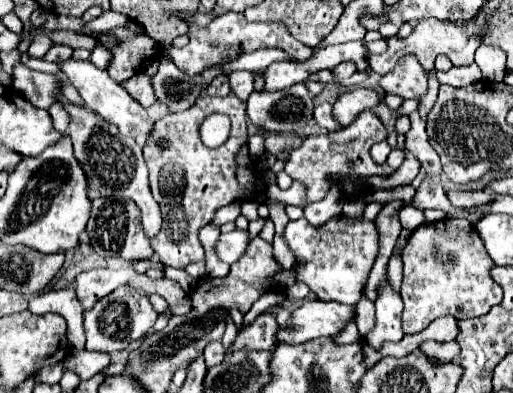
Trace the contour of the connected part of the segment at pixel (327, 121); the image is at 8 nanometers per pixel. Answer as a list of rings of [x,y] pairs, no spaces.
[[[323,102],[323,104],[319,104],[319,106],[315,108],[315,120],[317,120],[317,124],[319,124],[321,128],[325,128],[325,130],[329,132],[341,128],[340,124],[336,120],[333,120],[333,116],[331,116],[331,104],[327,104],[327,102]]]

